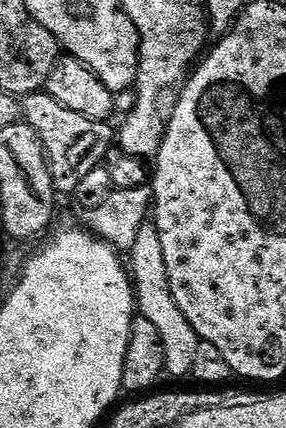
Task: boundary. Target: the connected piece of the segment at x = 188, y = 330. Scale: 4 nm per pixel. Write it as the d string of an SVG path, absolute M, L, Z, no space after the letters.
M155 223L144 224L142 230L138 230L138 238L134 241L130 259L132 259L130 275L136 289L136 306L139 315L150 318L152 325L158 326L158 335L161 336L162 347L166 350L167 375L187 377L194 366L194 354L198 351L201 338L194 330L194 326L186 322L186 314L178 310L178 302L174 302L162 254L162 238Z

